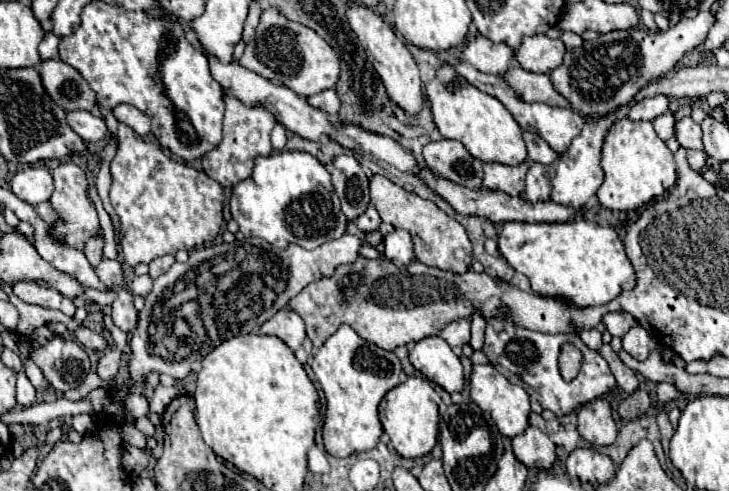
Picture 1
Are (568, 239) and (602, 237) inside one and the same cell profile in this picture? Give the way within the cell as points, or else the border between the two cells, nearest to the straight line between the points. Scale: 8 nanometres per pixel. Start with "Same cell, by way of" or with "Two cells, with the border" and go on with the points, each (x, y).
Same cell, by way of (597, 242)

